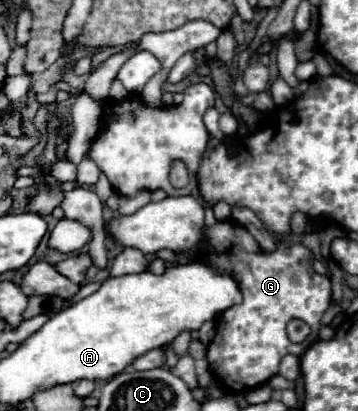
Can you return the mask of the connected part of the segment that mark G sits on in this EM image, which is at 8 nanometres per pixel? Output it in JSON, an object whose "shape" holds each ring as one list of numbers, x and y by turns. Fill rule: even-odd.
{"shape":[[218,222,212,228,204,228,204,234,208,238,208,262,224,272,230,272,236,282,240,284,242,290,242,304,228,308,216,322,216,336,208,346,208,362,210,368,214,372,214,376,218,380,222,380,232,392,240,392,240,390,250,390,258,384,268,382,272,376,278,374,278,364,286,354,296,354,302,356,316,340,318,340,318,330,320,330,320,318,322,314,328,310,330,302,332,302,332,282,330,278,322,278,312,270,312,262,310,262,310,250,304,248,302,244,278,244,278,250,268,254,264,250,260,250,258,242,252,238,252,234,232,222],[290,320,304,320,312,332,310,336,302,342,302,344,294,344,288,340,286,336,286,324]]}

